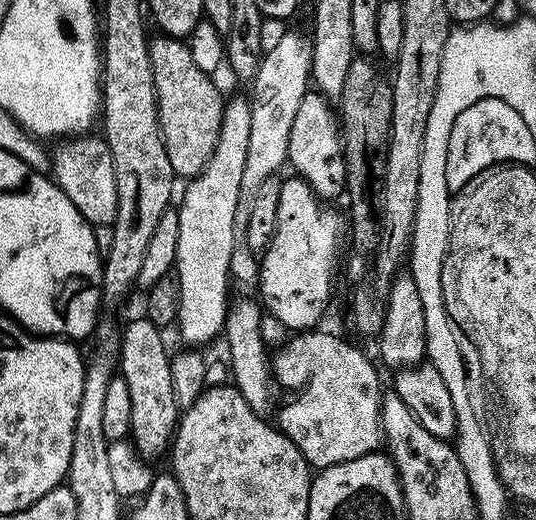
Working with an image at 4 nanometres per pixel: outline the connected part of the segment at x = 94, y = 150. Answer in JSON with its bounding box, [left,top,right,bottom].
[52,136,117,227]

